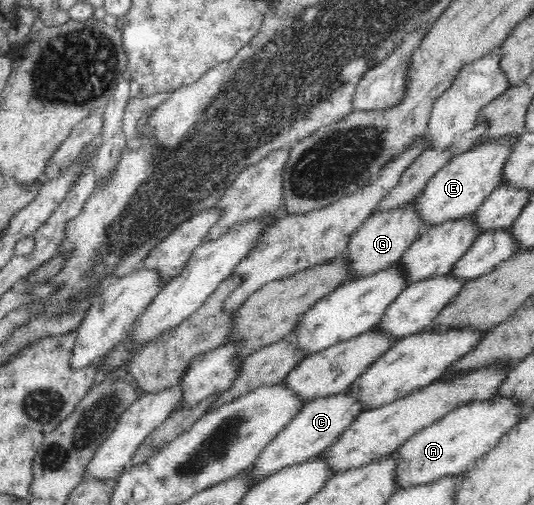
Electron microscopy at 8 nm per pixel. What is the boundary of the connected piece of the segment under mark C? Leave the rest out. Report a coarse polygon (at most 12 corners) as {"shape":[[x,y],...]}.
{"shape":[[342,391],[306,403],[255,459],[263,479],[324,453],[362,412]]}

